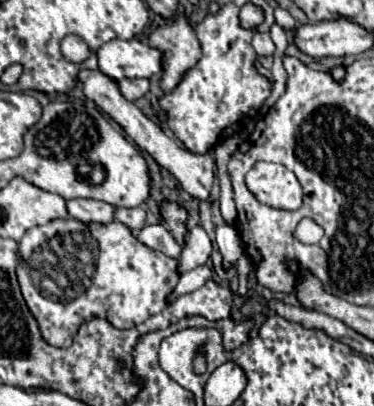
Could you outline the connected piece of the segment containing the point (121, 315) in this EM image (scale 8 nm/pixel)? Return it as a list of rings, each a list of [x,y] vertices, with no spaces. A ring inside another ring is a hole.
[[[63,218],[63,232],[59,232],[57,236],[47,236],[41,228],[27,230],[23,240],[19,242],[17,278],[21,284],[23,298],[31,314],[39,322],[45,342],[59,348],[67,348],[75,332],[79,330],[79,326],[87,320],[105,318],[115,328],[133,328],[145,322],[151,314],[161,312],[167,306],[167,294],[175,288],[179,280],[179,274],[175,268],[177,268],[177,260],[141,244],[131,234],[131,230],[121,222],[83,224],[75,218]],[[55,252],[57,254],[67,252],[67,254],[61,258]]]

